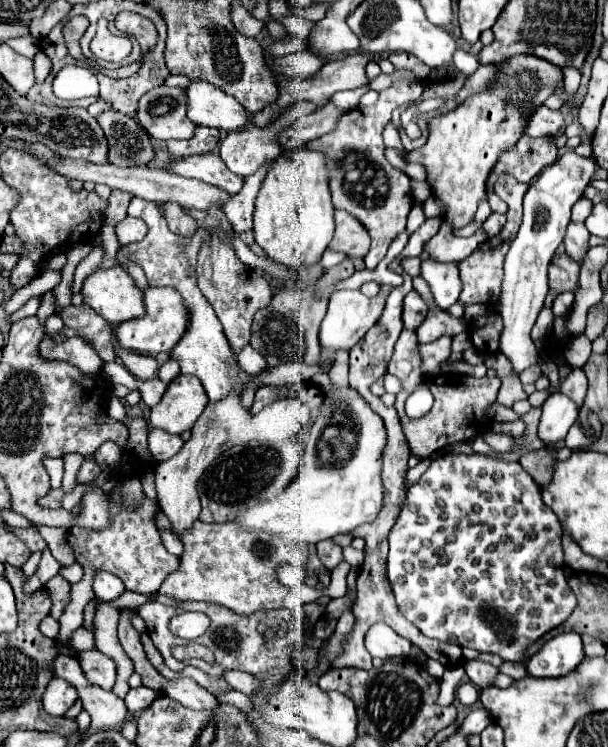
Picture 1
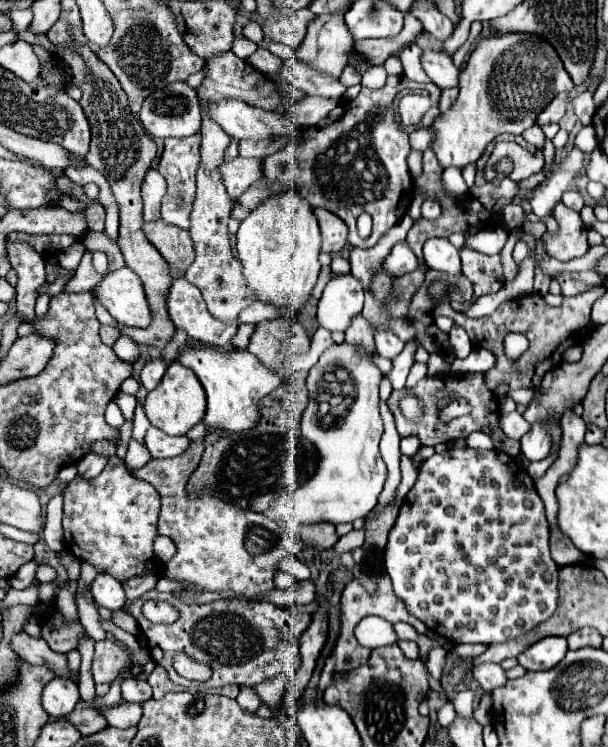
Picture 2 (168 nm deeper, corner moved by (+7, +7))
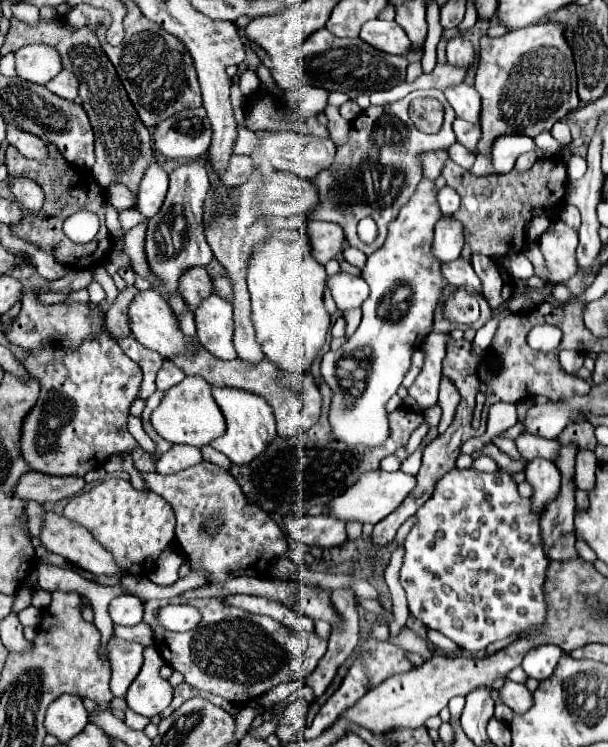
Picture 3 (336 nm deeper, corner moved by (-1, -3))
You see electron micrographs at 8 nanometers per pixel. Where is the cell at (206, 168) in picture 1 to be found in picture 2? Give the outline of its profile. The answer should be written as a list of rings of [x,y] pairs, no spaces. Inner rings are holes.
[[[237,157],[233,161],[223,161],[219,167],[223,175],[223,183],[233,201],[237,201],[253,183],[263,177],[263,161],[261,159],[243,159]]]

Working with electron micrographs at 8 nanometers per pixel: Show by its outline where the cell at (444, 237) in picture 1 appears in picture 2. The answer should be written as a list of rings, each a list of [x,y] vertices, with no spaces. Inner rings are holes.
[[[427,199],[427,201],[423,203],[423,207],[421,207],[421,215],[423,215],[425,219],[435,219],[435,217],[439,217],[439,215],[441,215],[441,205],[439,205],[439,201],[437,201],[437,199]]]

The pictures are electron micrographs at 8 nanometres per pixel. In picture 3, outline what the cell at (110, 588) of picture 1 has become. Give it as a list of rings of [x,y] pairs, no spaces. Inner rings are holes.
[[[119,595],[109,603],[109,615],[117,625],[137,625],[141,623],[143,603],[133,595]]]

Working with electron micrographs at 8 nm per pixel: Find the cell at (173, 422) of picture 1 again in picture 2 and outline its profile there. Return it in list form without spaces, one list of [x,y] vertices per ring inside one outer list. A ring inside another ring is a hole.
[[[175,361],[167,367],[163,381],[147,393],[143,407],[153,427],[159,427],[167,435],[185,435],[205,417],[205,391],[201,389],[201,381],[197,381],[197,375],[191,369],[183,367],[179,361]]]

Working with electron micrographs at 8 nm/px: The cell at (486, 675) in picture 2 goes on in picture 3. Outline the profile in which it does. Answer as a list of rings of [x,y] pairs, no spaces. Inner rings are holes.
[[[505,681],[505,685],[499,689],[499,699],[515,713],[525,713],[525,709],[529,709],[533,703],[533,695],[527,691],[527,687],[513,681]]]

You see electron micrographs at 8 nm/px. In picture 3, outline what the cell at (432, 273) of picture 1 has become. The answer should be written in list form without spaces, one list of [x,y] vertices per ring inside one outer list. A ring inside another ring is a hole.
[[[441,217],[435,225],[433,239],[433,255],[441,263],[449,263],[461,255],[463,249],[463,227],[453,217]]]

